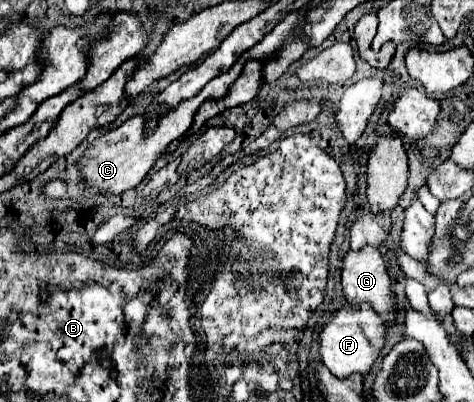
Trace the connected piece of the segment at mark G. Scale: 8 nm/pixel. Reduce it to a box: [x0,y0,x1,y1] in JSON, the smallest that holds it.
[341,247,397,325]

